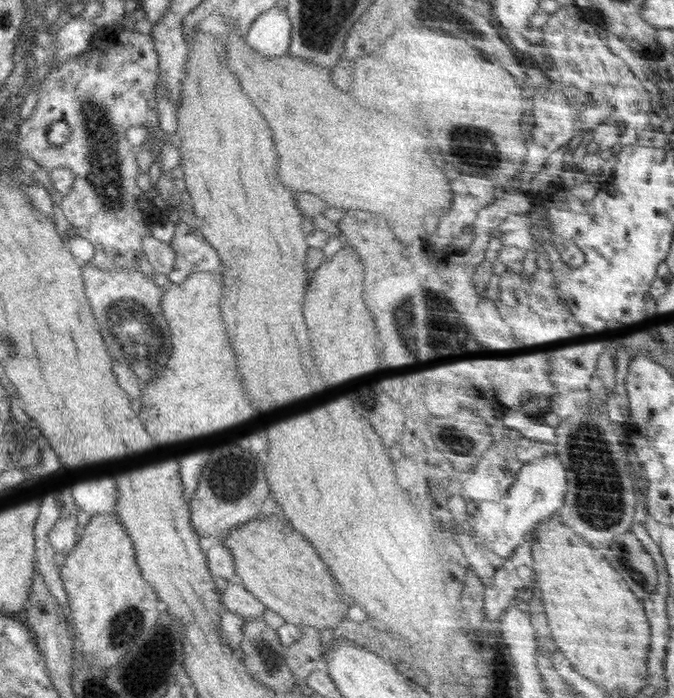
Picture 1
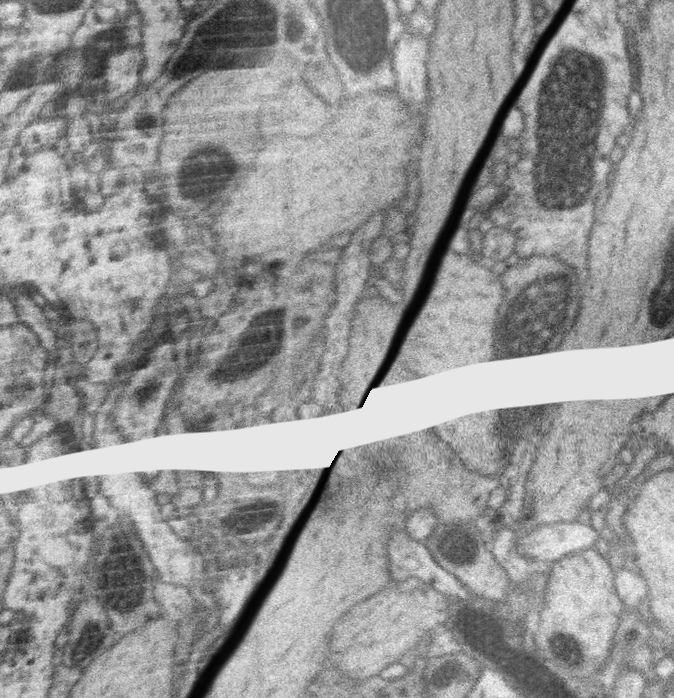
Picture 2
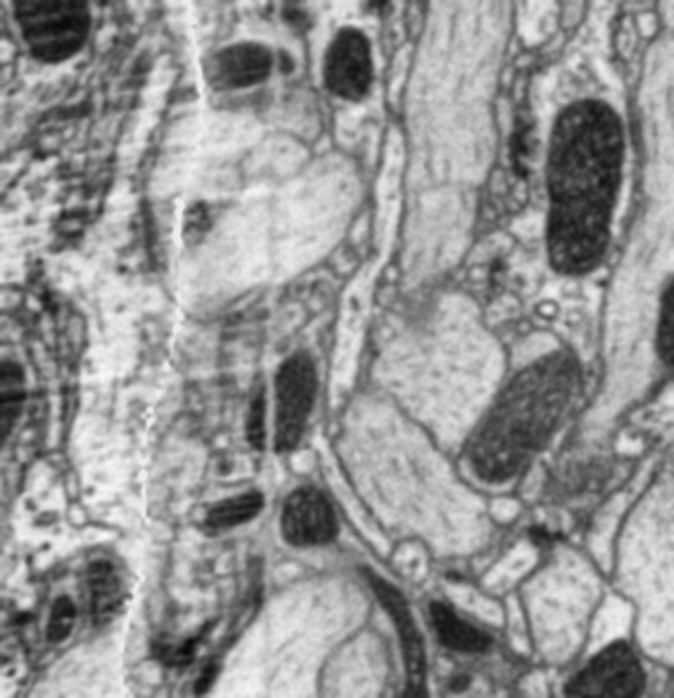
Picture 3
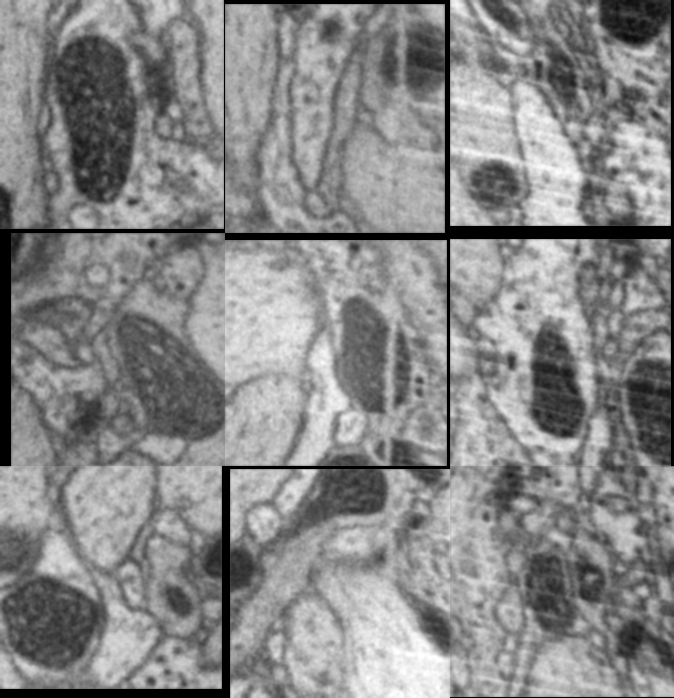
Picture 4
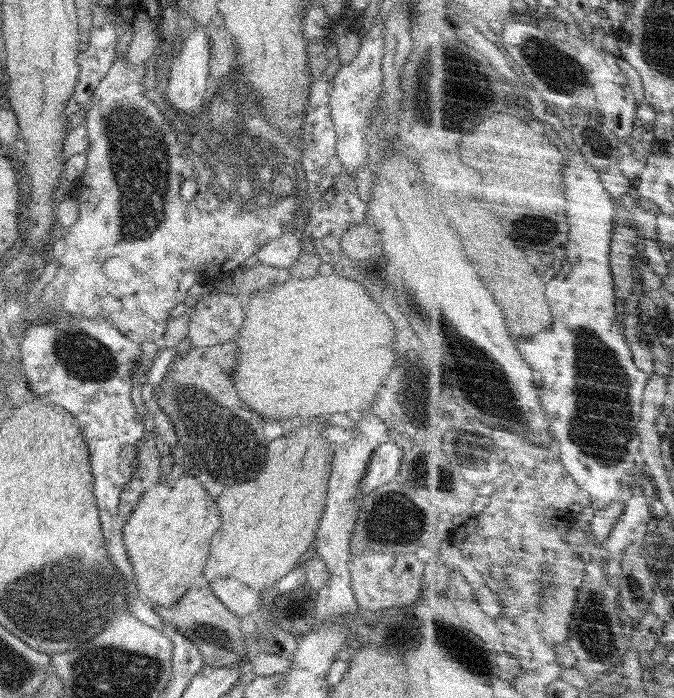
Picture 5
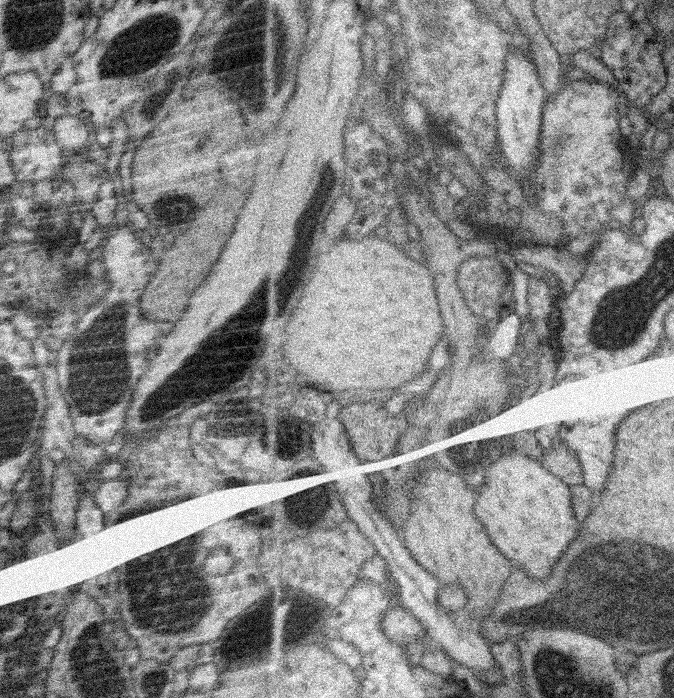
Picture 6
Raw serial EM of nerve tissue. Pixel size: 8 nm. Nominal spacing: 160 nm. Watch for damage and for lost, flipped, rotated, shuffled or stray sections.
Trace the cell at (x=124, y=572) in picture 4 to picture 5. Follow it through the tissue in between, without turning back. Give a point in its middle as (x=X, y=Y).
(x=187, y=663)

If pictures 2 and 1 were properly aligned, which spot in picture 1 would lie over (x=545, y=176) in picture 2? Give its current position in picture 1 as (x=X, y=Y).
(x=126, y=199)

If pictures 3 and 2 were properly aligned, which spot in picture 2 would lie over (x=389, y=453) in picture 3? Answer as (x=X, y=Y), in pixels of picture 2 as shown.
(x=390, y=445)

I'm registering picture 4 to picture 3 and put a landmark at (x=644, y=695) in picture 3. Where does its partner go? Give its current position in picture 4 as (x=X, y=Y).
(x=0, y=619)

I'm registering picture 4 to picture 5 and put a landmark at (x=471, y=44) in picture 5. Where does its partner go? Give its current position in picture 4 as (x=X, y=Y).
(x=437, y=14)

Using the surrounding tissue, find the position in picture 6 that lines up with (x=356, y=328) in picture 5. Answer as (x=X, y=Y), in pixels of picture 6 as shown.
(x=349, y=298)

